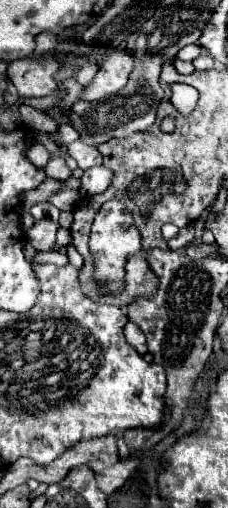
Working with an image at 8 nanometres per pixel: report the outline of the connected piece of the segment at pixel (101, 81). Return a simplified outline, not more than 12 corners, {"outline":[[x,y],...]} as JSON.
{"outline":[[126,50],[108,54],[80,100],[122,90],[134,62]]}

